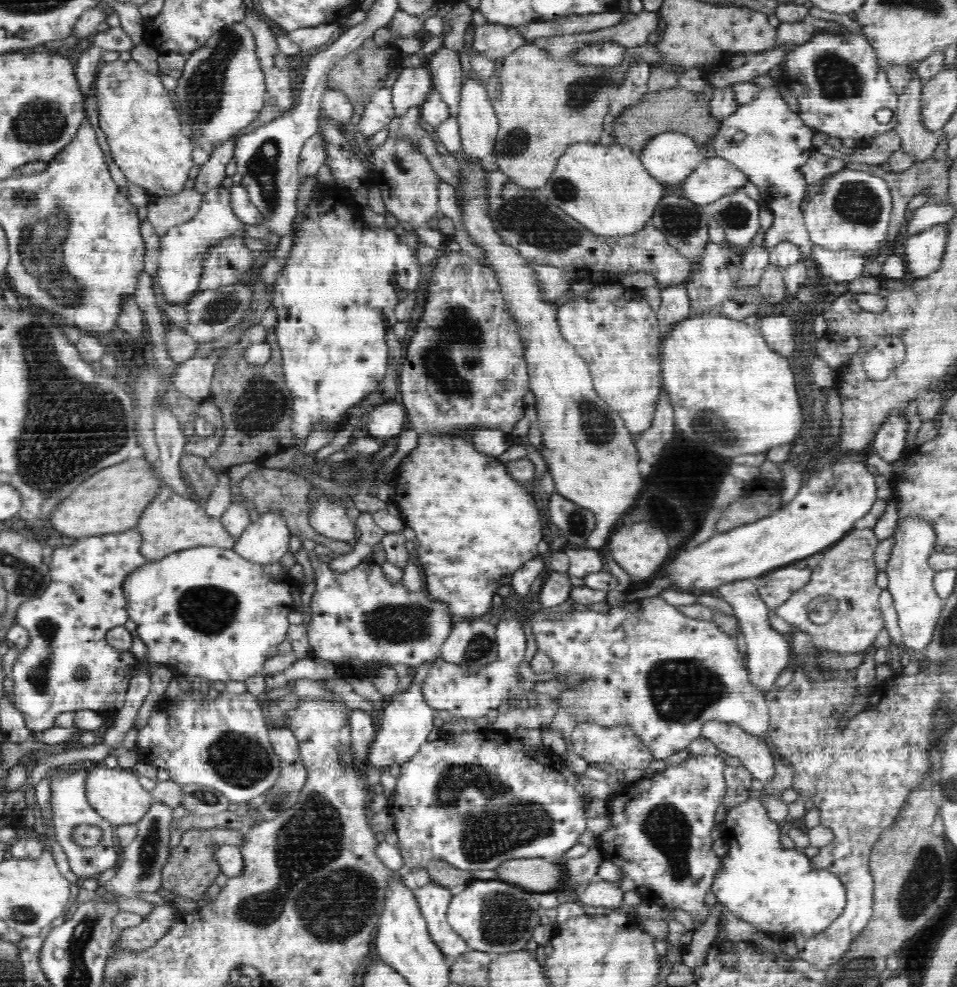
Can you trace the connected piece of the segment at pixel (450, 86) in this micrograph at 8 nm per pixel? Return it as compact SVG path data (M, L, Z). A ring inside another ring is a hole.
M443 46L433 53L428 65L433 88L442 95L442 100L450 107L450 114L455 117L458 116L460 90L464 84L460 68L458 52Z

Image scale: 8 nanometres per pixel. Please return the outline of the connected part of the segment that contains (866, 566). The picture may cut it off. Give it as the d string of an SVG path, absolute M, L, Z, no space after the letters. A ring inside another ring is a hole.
M855 526L842 540L823 551L823 559L812 569L810 582L797 590L786 602L775 608L776 616L808 633L814 647L828 649L838 655L862 653L876 640L884 628L878 598L881 589L876 585L875 548L878 539L872 528ZM816 596L830 596L833 606L808 612L807 604Z

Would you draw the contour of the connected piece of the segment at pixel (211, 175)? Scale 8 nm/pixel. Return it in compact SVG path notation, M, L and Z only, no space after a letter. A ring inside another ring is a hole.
M238 135L231 136L210 152L208 160L201 166L196 177L194 191L204 194L208 189L213 189L227 183L226 166L234 157L234 148Z

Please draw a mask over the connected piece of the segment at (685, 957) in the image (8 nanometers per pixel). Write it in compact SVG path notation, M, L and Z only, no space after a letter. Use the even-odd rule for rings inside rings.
M716 903L709 908L710 912L705 922L699 929L693 931L693 939L689 944L681 948L682 963L691 969L704 965L708 950L718 934L720 908L716 908Z

